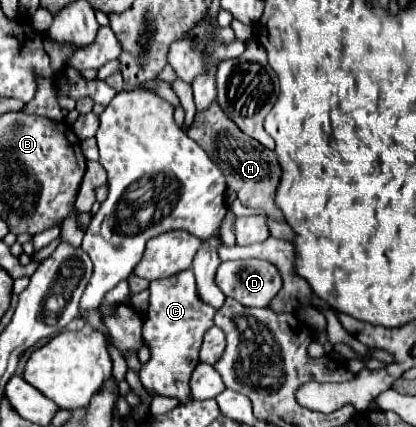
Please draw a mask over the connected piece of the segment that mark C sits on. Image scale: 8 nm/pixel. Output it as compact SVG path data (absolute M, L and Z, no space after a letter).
M191 268L183 270L183 274L173 274L171 278L153 280L149 292L151 298L143 324L143 338L149 344L151 358L147 364L141 366L141 384L147 390L155 390L157 396L177 398L179 404L191 402L191 370L195 370L195 366L199 364L199 348L205 330L213 326L215 308L199 302Z

